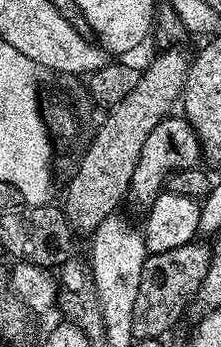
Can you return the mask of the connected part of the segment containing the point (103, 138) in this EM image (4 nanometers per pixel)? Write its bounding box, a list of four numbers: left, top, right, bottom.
[61,50,189,232]

